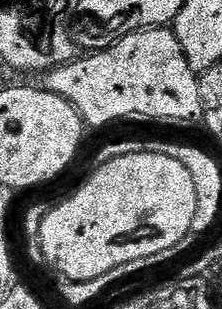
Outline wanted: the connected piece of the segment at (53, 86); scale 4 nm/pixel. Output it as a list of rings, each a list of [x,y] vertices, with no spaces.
[[[151,27],[148,31],[129,33],[103,51],[87,53],[70,63],[52,68],[42,76],[41,83],[46,90],[69,101],[88,128],[107,127],[122,119],[160,119],[163,123],[187,123],[190,119],[199,121],[203,117],[199,75],[189,69],[189,61],[185,61],[185,53],[181,53],[181,45],[174,30],[167,27]]]

